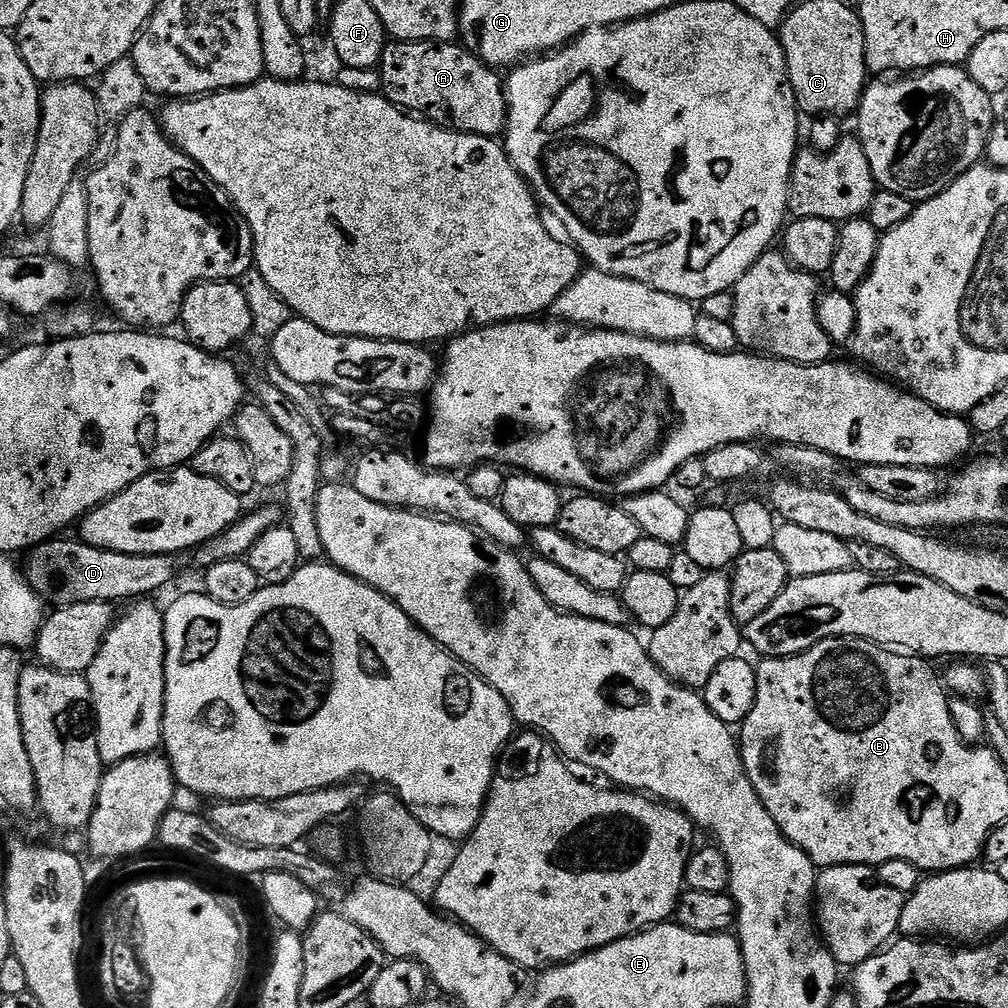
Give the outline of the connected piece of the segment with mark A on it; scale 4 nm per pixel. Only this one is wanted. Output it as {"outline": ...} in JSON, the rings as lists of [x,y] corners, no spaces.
{"outline":[[[402,40],[385,43],[378,65],[382,94],[437,128],[499,137],[508,126],[508,98],[501,73],[460,42]]]}

